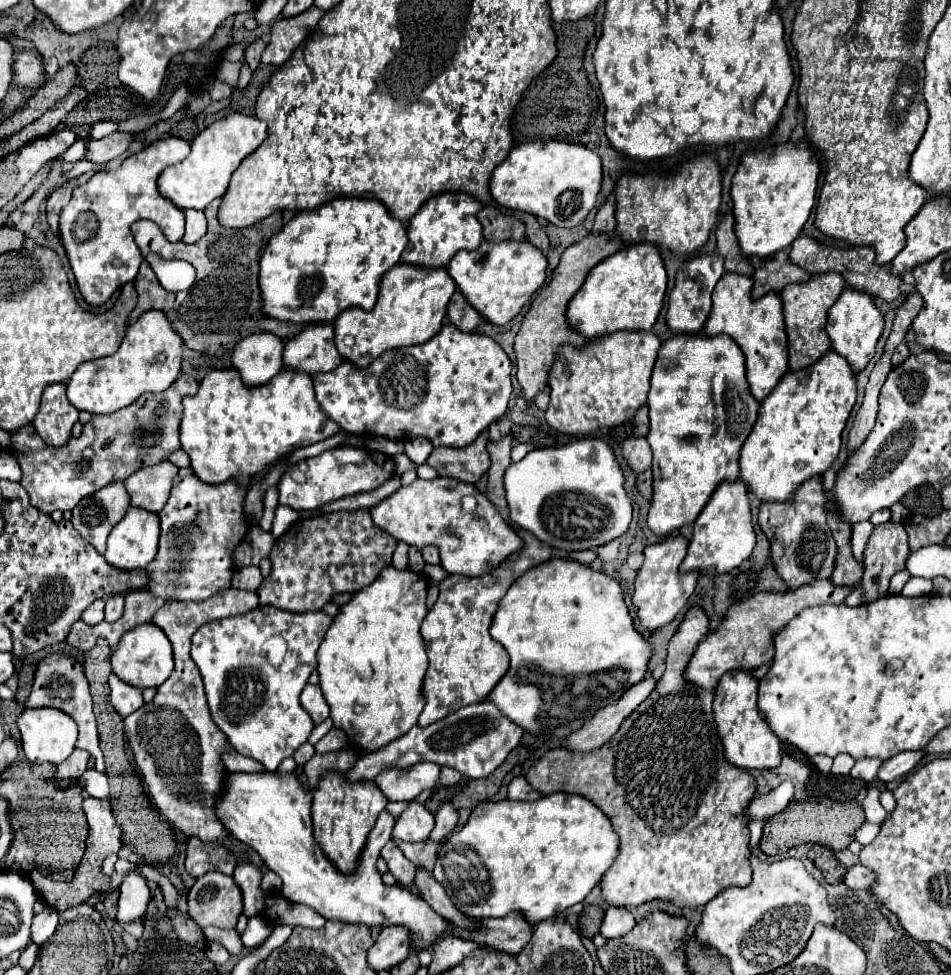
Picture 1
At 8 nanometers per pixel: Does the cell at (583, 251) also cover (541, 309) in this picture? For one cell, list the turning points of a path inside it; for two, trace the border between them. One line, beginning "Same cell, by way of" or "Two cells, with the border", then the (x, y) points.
Same cell, by way of (563, 279)

